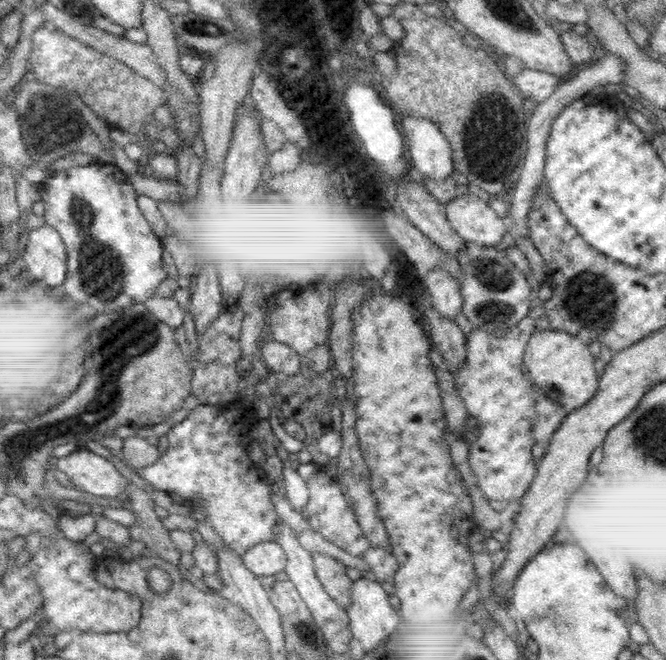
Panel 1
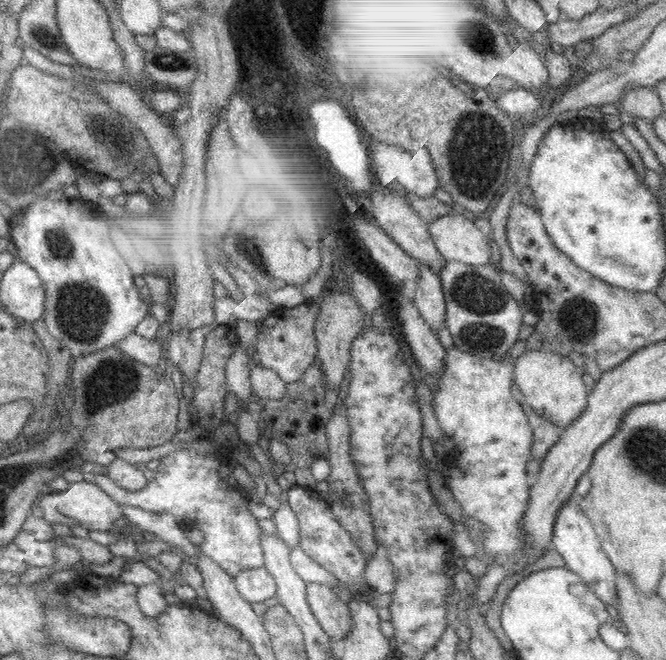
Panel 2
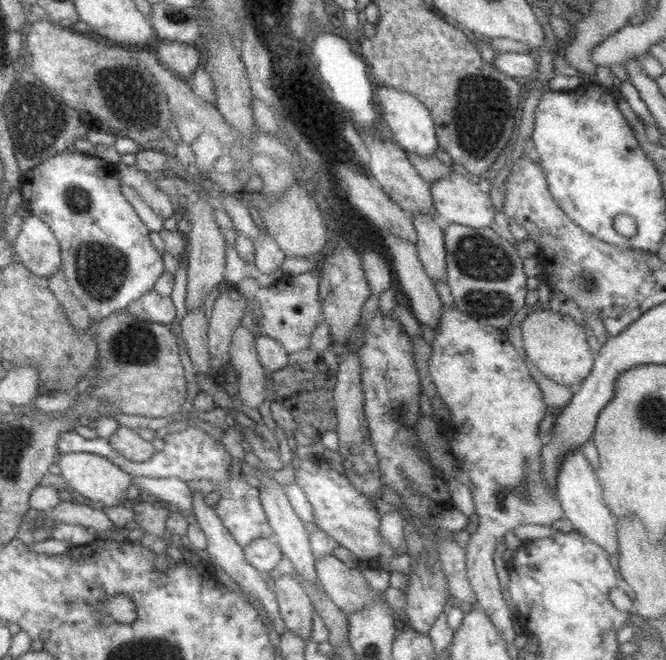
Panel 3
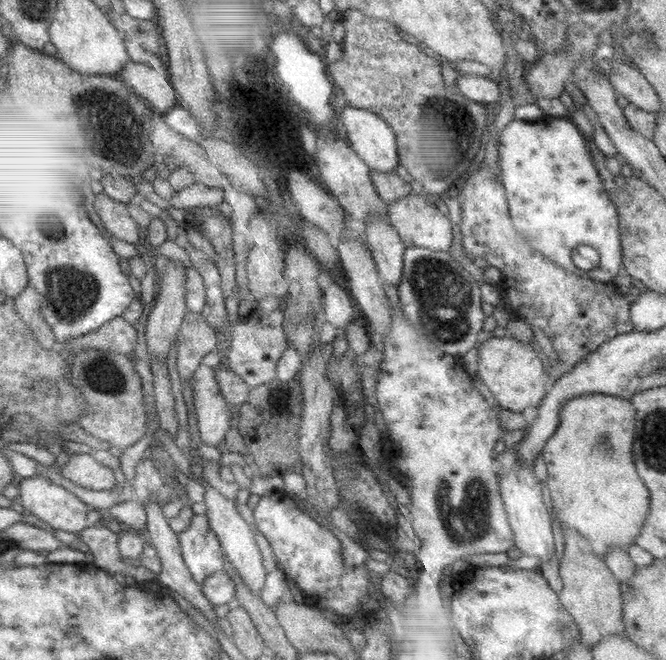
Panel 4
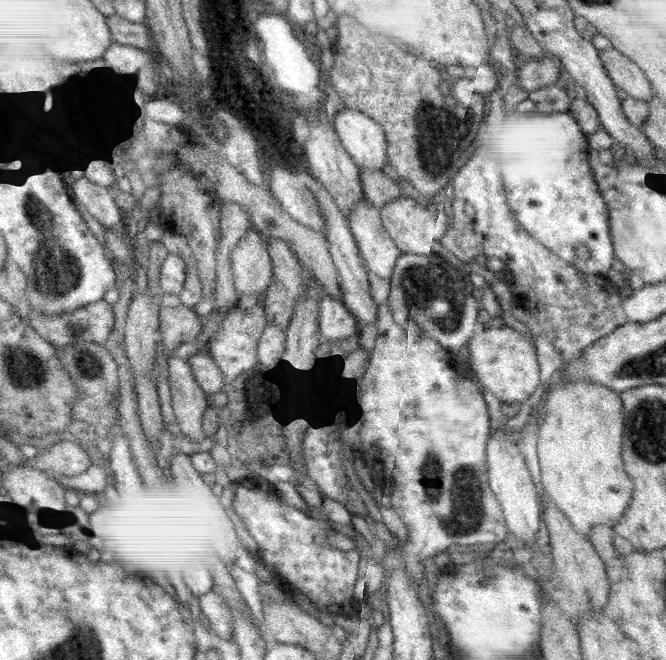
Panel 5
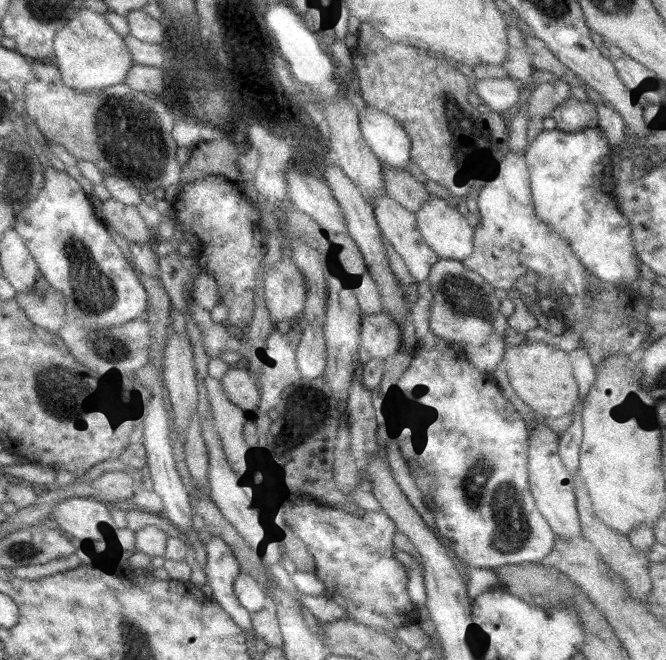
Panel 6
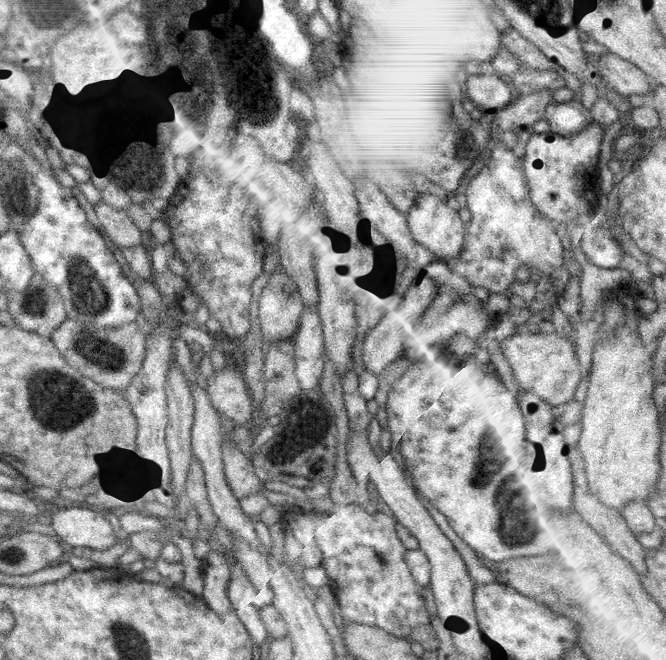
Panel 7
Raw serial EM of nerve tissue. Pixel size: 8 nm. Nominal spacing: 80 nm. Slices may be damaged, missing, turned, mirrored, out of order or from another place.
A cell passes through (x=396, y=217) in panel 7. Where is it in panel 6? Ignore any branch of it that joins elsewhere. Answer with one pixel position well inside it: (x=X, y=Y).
(x=400, y=227)

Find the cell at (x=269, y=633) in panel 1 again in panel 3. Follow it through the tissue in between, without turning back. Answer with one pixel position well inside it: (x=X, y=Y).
(x=221, y=545)

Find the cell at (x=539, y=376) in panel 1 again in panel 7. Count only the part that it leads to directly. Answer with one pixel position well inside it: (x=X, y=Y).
(x=545, y=363)

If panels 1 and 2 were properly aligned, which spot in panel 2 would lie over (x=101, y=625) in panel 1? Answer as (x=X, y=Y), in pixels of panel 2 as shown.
(x=92, y=651)

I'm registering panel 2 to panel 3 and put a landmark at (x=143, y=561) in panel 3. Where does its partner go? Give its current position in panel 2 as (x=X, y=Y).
(x=133, y=591)

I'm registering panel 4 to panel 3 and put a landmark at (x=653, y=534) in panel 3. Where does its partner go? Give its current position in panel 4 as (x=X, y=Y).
(x=601, y=567)

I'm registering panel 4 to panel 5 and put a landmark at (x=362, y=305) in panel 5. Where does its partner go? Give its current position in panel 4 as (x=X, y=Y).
(x=371, y=298)

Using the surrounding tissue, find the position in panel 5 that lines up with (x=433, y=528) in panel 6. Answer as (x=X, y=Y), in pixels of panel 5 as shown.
(x=388, y=504)

